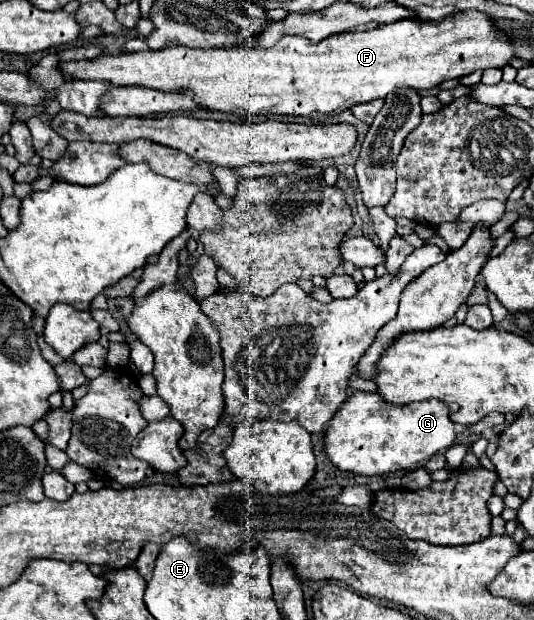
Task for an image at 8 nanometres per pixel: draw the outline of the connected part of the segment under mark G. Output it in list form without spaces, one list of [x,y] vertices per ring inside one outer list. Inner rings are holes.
[[[354,392],[328,422],[326,454],[340,470],[364,476],[412,470],[454,444],[456,424],[450,420],[450,412],[450,404],[438,400],[396,406],[378,398],[376,392]]]

